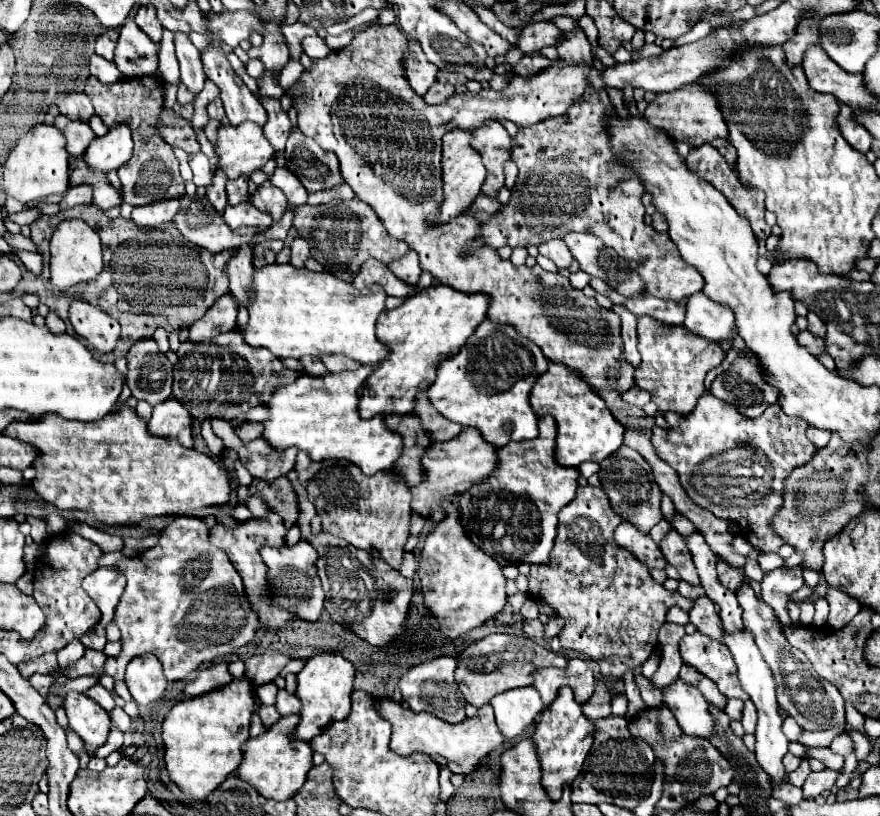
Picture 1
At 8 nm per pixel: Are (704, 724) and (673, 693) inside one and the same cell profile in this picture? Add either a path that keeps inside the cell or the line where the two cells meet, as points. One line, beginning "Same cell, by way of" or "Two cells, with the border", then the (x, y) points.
Same cell, by way of (690, 707)

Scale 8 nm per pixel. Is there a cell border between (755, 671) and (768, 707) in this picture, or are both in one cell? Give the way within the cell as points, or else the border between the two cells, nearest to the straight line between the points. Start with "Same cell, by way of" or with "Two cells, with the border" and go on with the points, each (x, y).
Same cell, by way of (766, 689)

